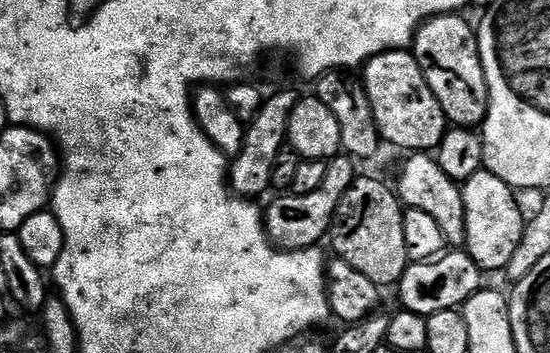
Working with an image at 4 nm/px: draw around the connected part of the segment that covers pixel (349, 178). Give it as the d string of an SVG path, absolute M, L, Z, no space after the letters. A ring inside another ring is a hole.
M347 155L333 157L328 162L326 179L318 191L310 191L310 195L280 195L276 202L264 213L264 227L268 230L268 238L277 249L310 249L321 244L320 240L329 236L332 220L336 218L338 203L342 203L342 195L350 191L356 182L357 162Z

